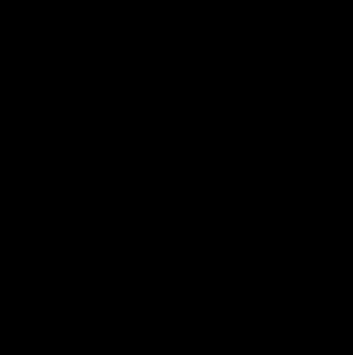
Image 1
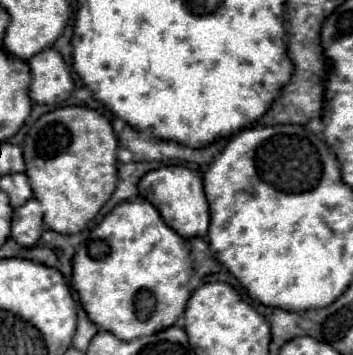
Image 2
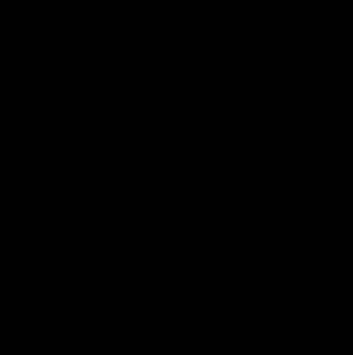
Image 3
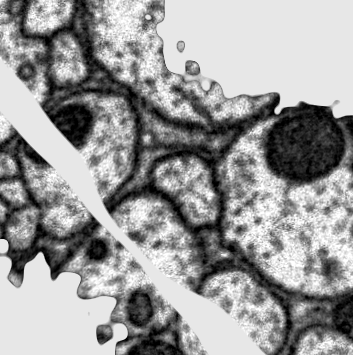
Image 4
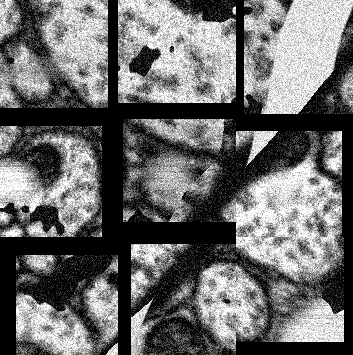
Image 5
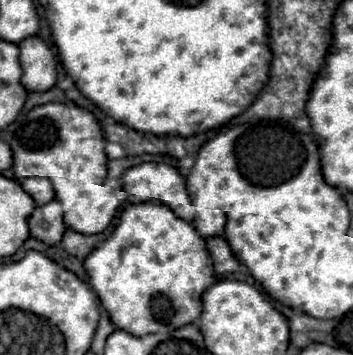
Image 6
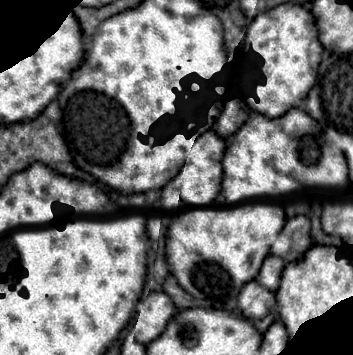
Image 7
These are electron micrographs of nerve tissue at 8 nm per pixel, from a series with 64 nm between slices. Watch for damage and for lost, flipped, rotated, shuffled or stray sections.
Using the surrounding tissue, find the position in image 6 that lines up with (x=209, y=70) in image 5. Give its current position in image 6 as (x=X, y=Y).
(x=193, y=63)

